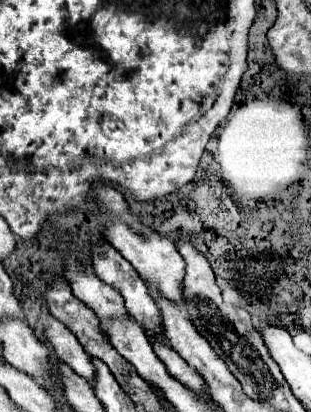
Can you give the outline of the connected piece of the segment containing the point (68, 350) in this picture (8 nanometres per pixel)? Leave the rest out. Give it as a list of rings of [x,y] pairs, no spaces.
[[[58,319],[48,321],[44,337],[54,345],[56,355],[62,363],[72,367],[72,371],[78,373],[80,377],[84,377],[86,381],[94,379],[94,365],[90,363],[90,357],[86,355],[84,347],[78,343],[78,339],[66,327],[62,327],[62,323]]]

